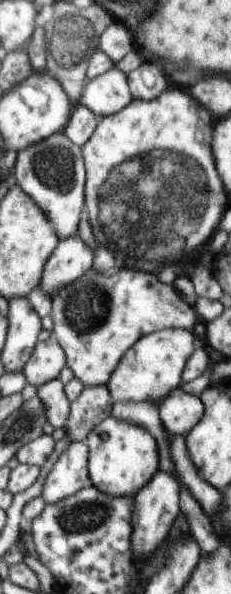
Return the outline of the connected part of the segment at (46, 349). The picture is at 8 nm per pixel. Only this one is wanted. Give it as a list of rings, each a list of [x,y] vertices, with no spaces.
[[[54,334],[47,340],[37,342],[32,356],[23,368],[27,383],[42,386],[51,380],[58,379],[62,368],[67,365],[64,349]]]

